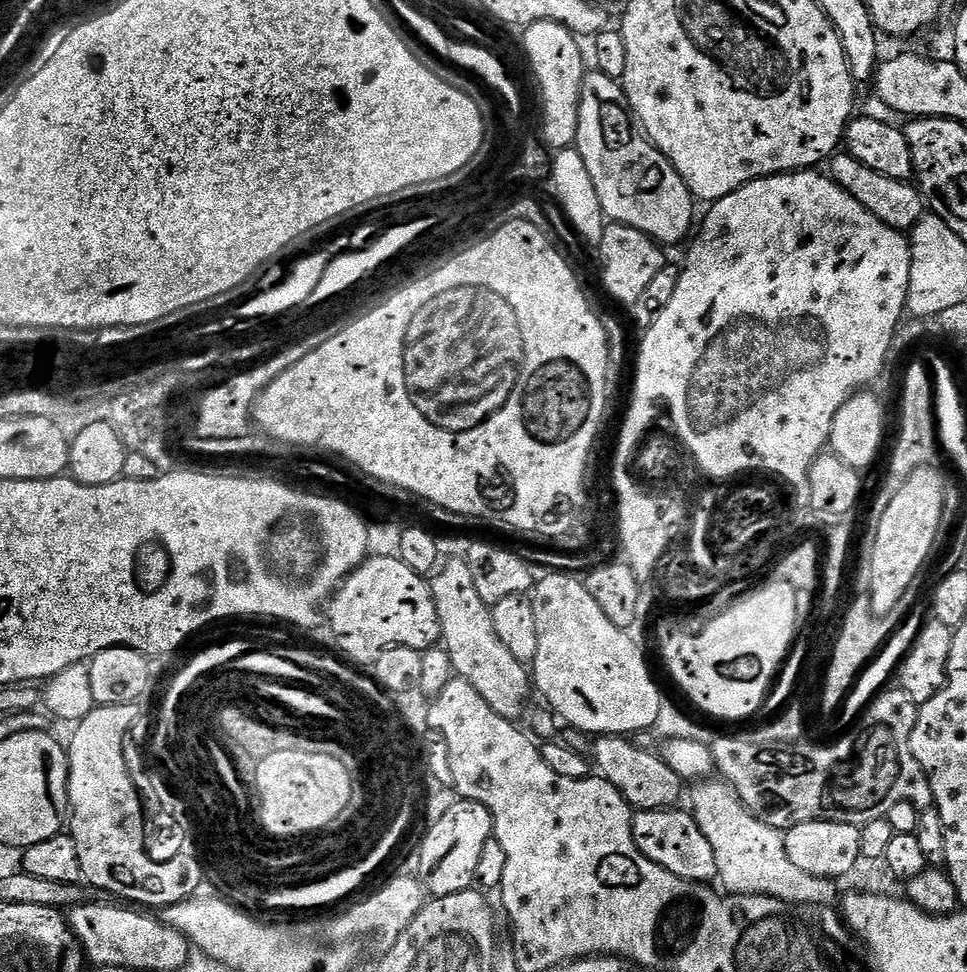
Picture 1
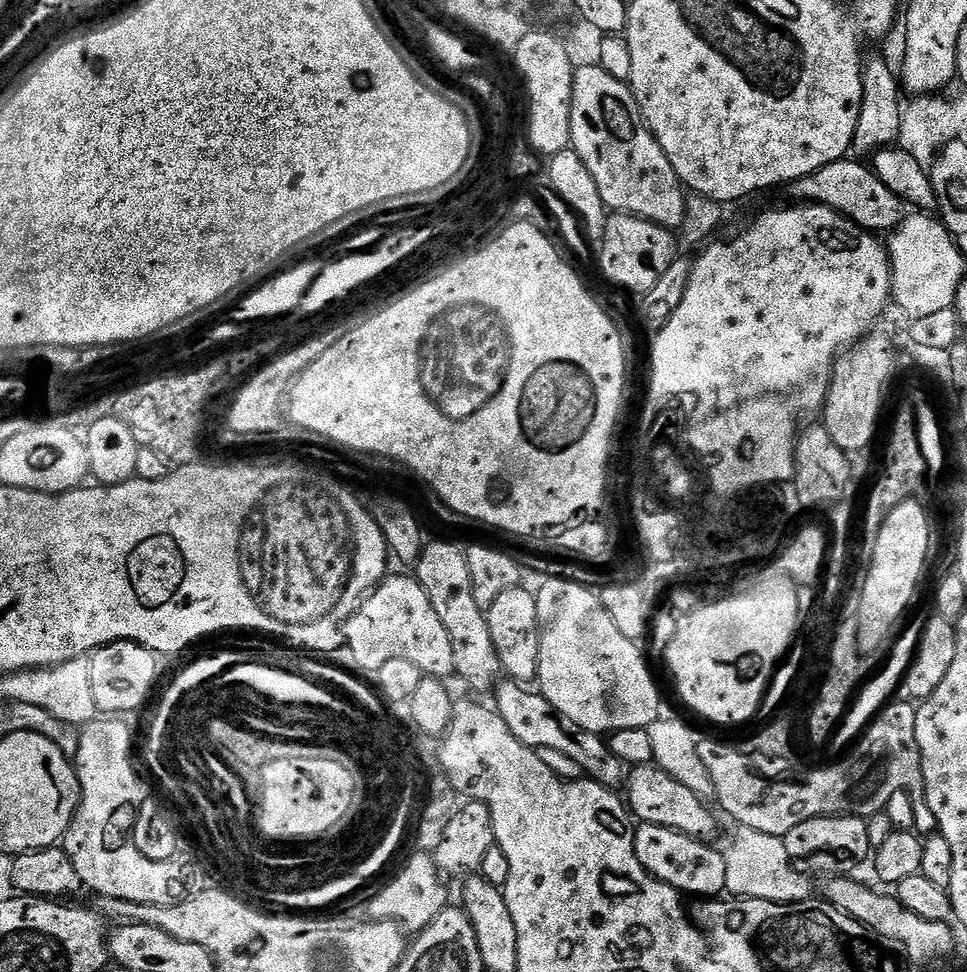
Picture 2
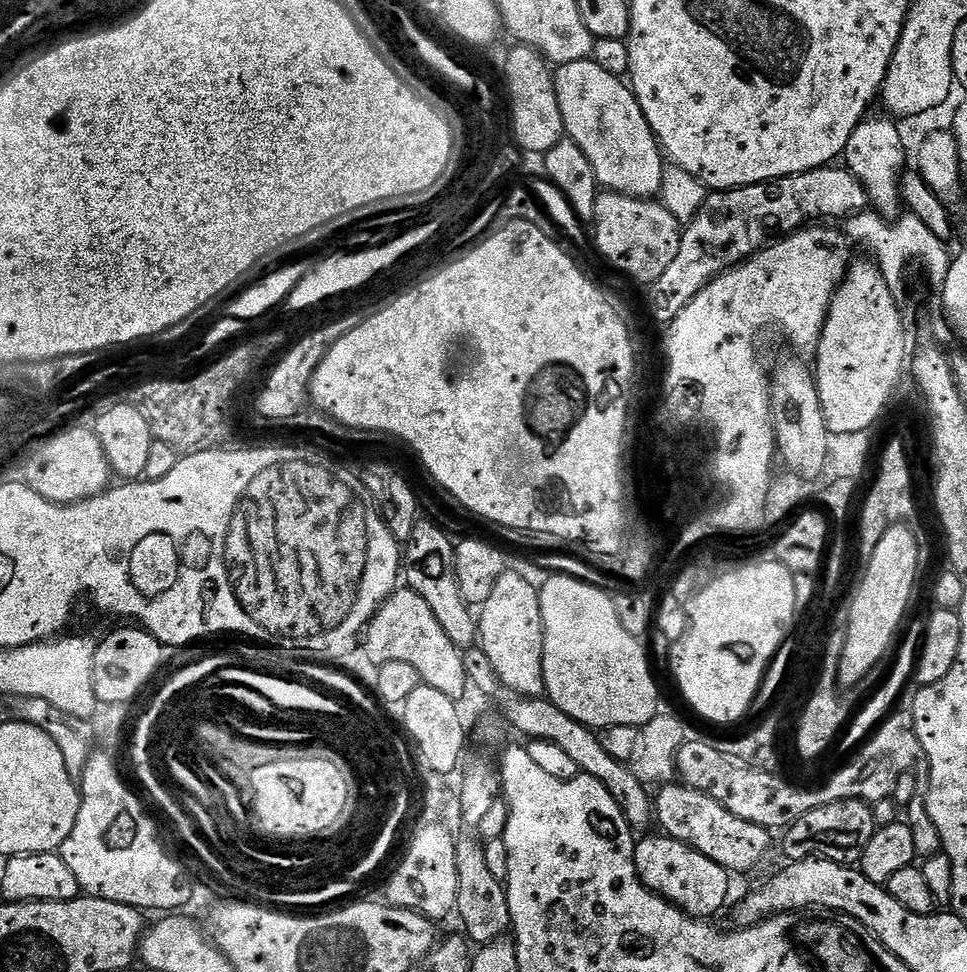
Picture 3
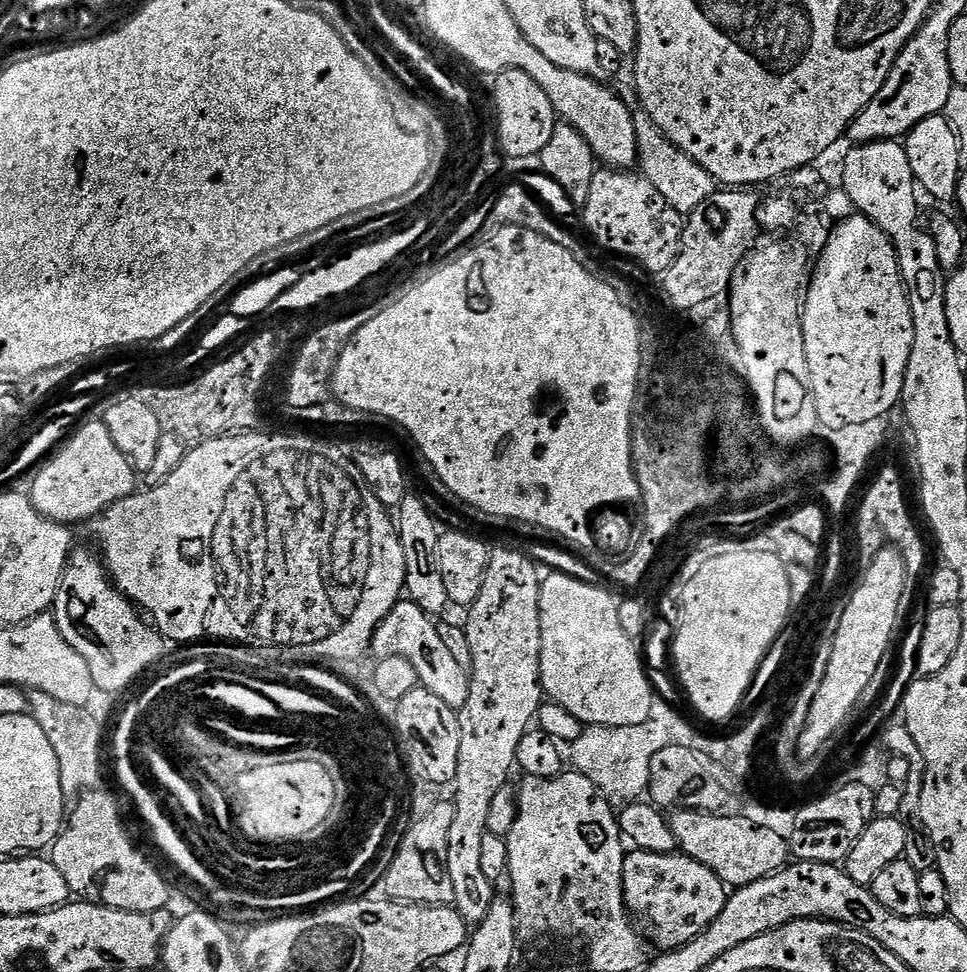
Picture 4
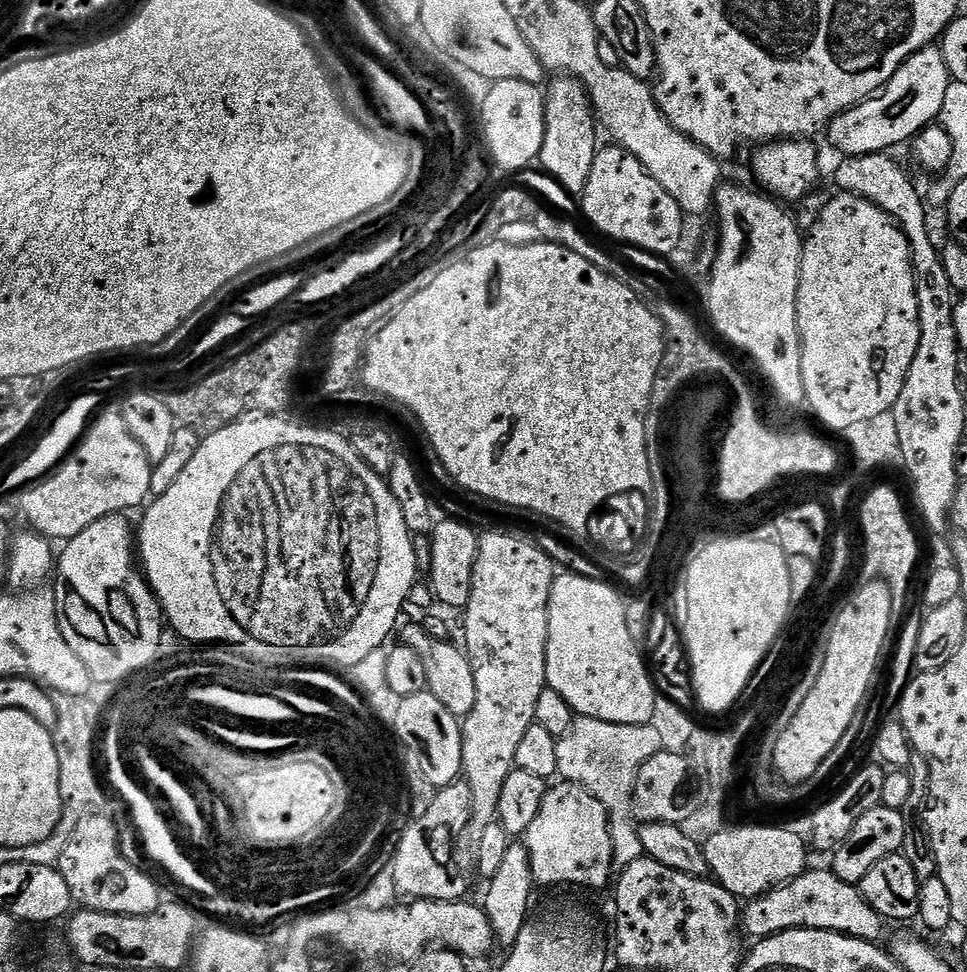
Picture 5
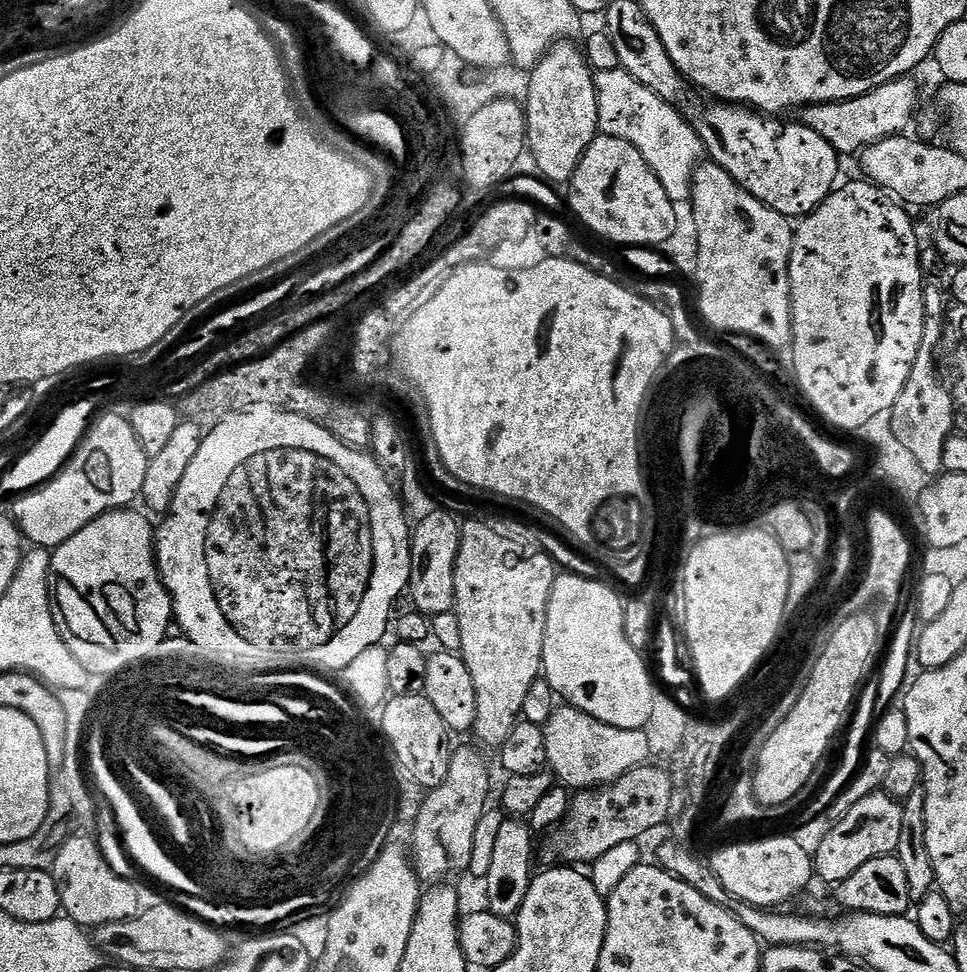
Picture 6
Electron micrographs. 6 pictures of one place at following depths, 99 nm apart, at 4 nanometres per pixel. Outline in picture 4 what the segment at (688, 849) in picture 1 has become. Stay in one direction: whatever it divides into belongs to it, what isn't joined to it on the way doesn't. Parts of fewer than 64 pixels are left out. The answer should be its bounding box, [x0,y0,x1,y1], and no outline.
[624,850,728,949]

